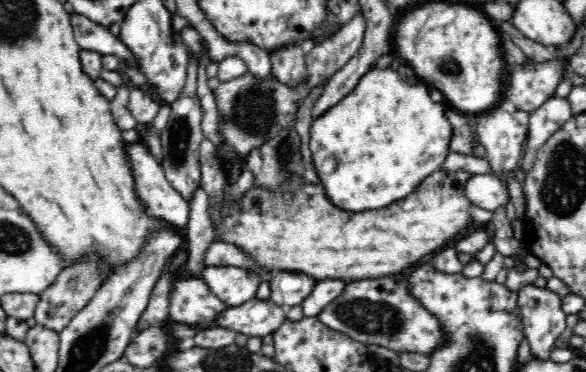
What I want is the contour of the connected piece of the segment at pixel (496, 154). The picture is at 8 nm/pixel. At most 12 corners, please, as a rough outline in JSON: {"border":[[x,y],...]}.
{"border":[[492,108],[475,135],[507,189],[528,137],[526,111]]}

